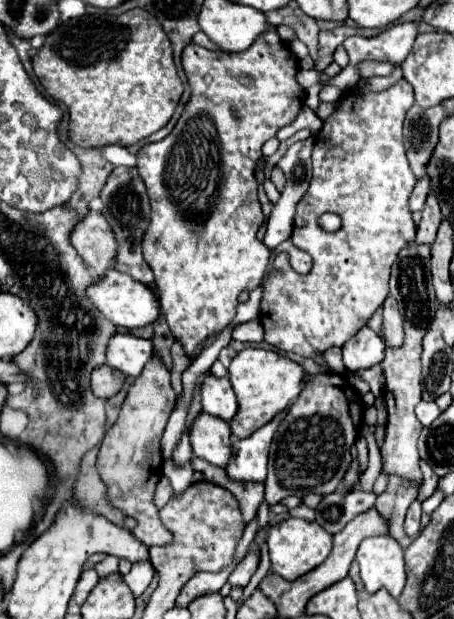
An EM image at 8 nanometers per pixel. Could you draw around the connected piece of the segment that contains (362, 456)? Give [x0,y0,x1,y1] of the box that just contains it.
[355,437,368,474]

